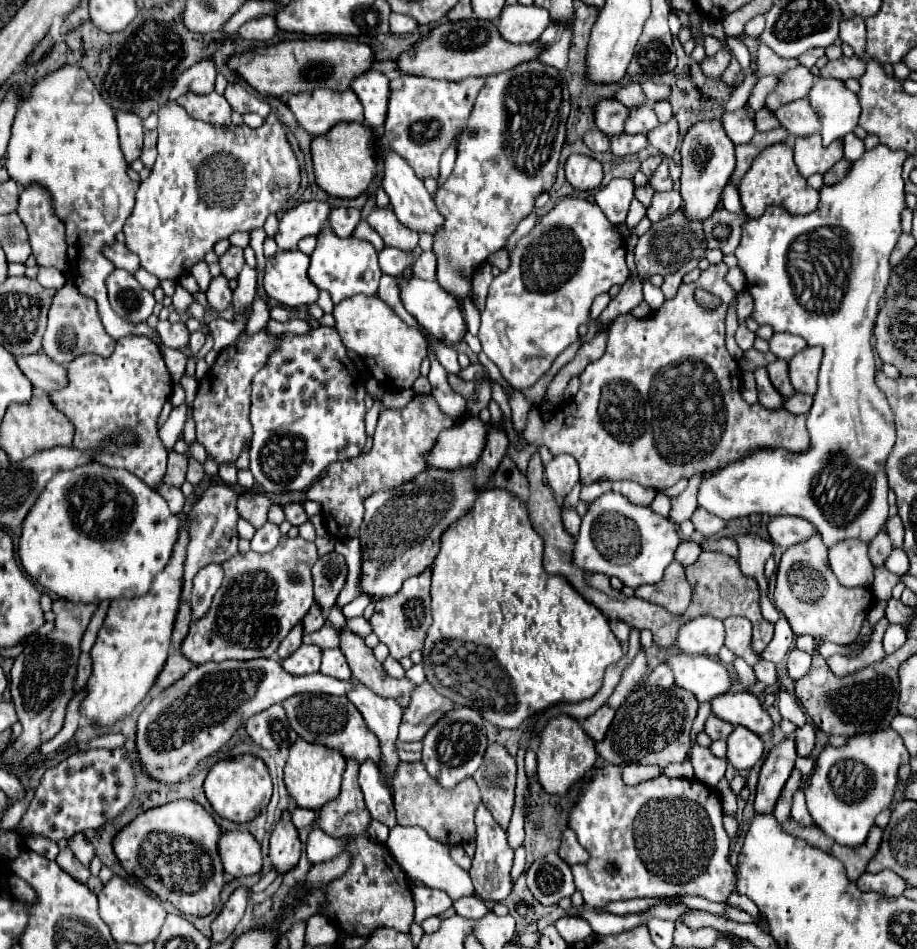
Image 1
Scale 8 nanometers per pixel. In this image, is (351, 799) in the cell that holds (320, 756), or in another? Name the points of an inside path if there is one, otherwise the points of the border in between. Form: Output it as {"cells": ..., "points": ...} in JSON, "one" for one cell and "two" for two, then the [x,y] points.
{"cells":"two","points":[[317,812],[325,803],[336,799],[337,795],[339,795],[343,773],[346,769],[346,758]]}

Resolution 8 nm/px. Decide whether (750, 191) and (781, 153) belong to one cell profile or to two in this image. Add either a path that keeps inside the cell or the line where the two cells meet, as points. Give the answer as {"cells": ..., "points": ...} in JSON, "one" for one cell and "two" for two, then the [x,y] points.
{"cells":"one","points":[[763,159]]}

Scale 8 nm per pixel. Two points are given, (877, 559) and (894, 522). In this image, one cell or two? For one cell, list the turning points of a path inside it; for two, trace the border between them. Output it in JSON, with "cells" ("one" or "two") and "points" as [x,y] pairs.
{"cells":"two","points":[[884,529],[889,534],[890,540],[892,541],[892,546],[894,548]]}

